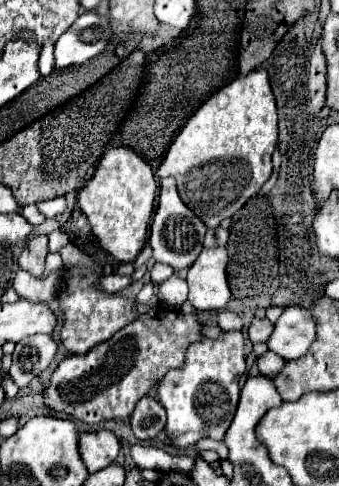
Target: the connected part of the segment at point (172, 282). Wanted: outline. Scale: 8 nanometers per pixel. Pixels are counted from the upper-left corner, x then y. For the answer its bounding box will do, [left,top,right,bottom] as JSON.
[158,276,188,308]

